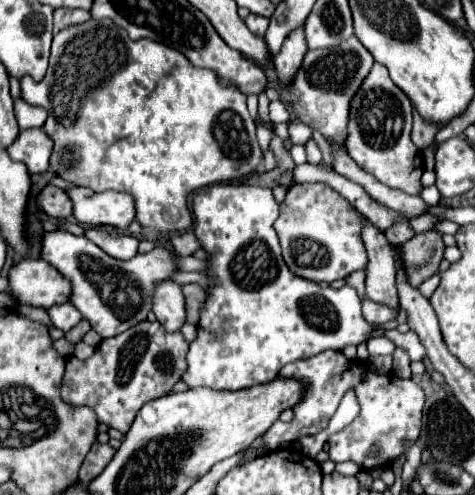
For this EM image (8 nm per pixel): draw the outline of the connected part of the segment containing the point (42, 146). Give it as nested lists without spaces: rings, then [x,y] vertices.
[[[35,128],[19,132],[17,140],[7,148],[7,152],[11,160],[25,162],[31,174],[41,174],[49,168],[49,158],[53,152],[51,148],[53,148],[51,136],[43,132],[43,128]]]

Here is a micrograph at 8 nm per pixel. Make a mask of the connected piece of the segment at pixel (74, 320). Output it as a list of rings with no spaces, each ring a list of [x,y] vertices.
[[[69,302],[63,304],[63,306],[51,306],[51,310],[47,310],[47,314],[49,314],[53,326],[63,330],[63,332],[69,332],[71,326],[75,326],[83,320],[81,312],[75,310],[73,304],[69,304]]]

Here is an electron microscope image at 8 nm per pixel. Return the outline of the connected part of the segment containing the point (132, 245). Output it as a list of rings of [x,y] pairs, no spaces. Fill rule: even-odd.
[[[85,228],[85,238],[117,260],[129,260],[137,254],[139,240],[129,234],[119,234],[107,228]]]

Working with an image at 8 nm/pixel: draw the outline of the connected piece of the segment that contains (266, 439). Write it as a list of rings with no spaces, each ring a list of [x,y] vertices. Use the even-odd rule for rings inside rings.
[[[321,352],[319,356],[313,356],[311,360],[297,360],[291,362],[279,372],[279,376],[287,378],[297,378],[307,384],[303,400],[293,408],[295,416],[291,422],[281,422],[277,420],[269,432],[263,436],[263,446],[267,452],[273,452],[281,448],[283,444],[295,442],[303,434],[317,434],[323,428],[327,428],[331,416],[335,414],[343,394],[349,388],[355,388],[361,412],[359,416],[339,434],[329,436],[329,446],[331,446],[331,458],[335,462],[343,460],[353,460],[357,462],[363,470],[369,470],[373,466],[389,464],[395,460],[399,454],[403,454],[403,442],[401,440],[417,440],[421,432],[421,418],[423,418],[423,404],[425,404],[425,394],[423,390],[413,382],[413,380],[401,380],[395,374],[377,374],[367,368],[367,364],[347,360],[343,352]],[[377,444],[381,448],[379,458],[371,458],[367,452],[369,448]]]

